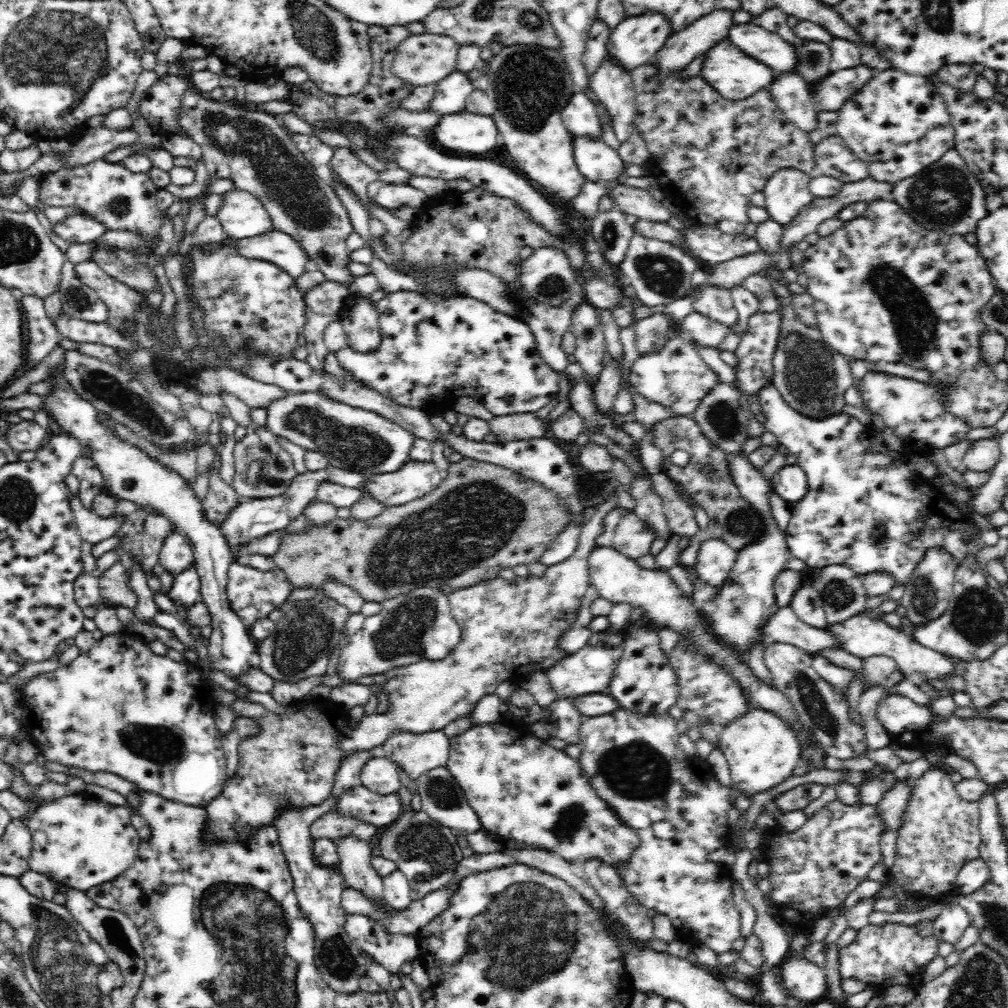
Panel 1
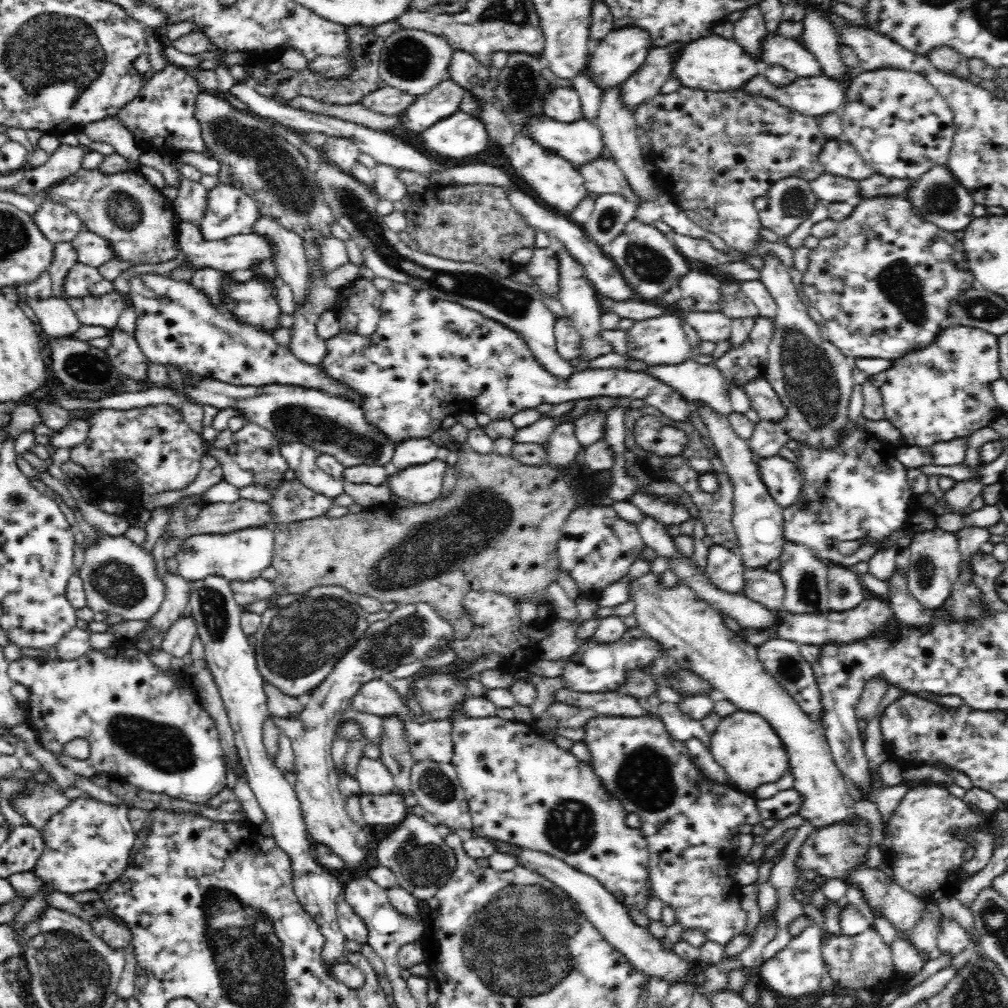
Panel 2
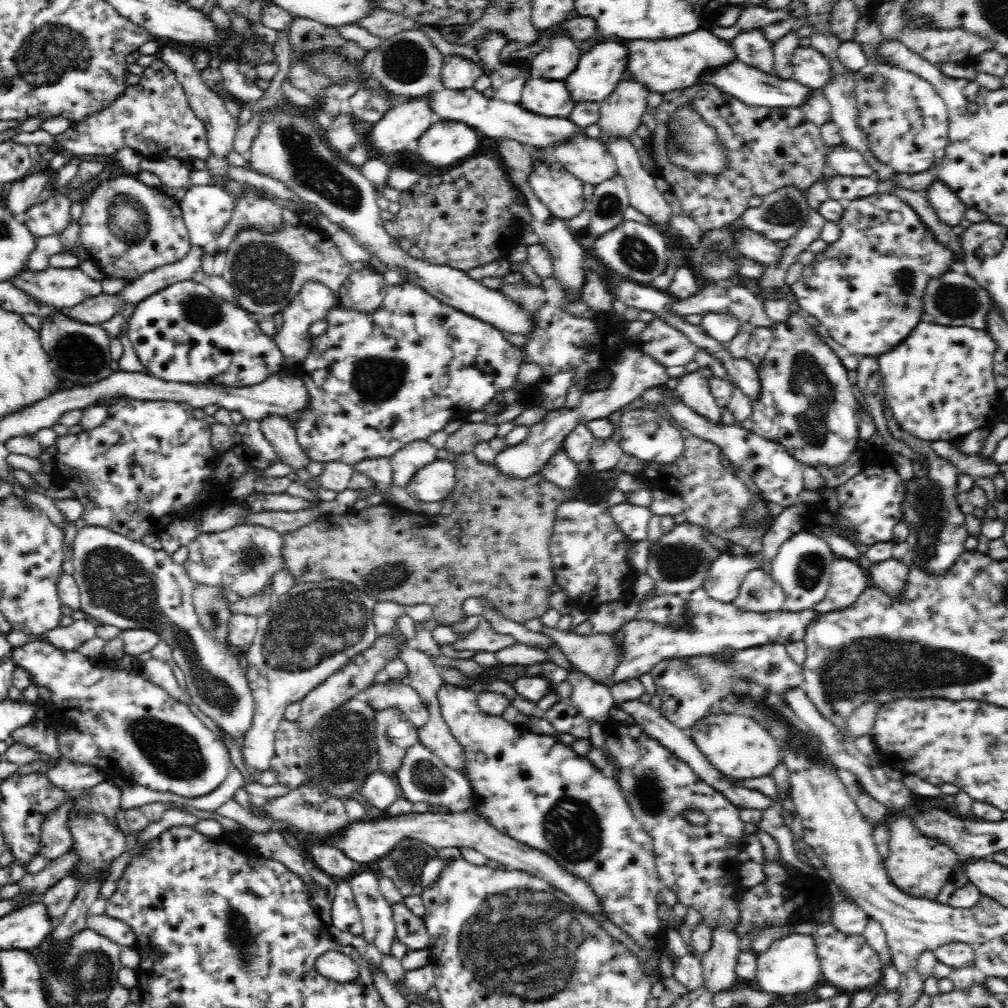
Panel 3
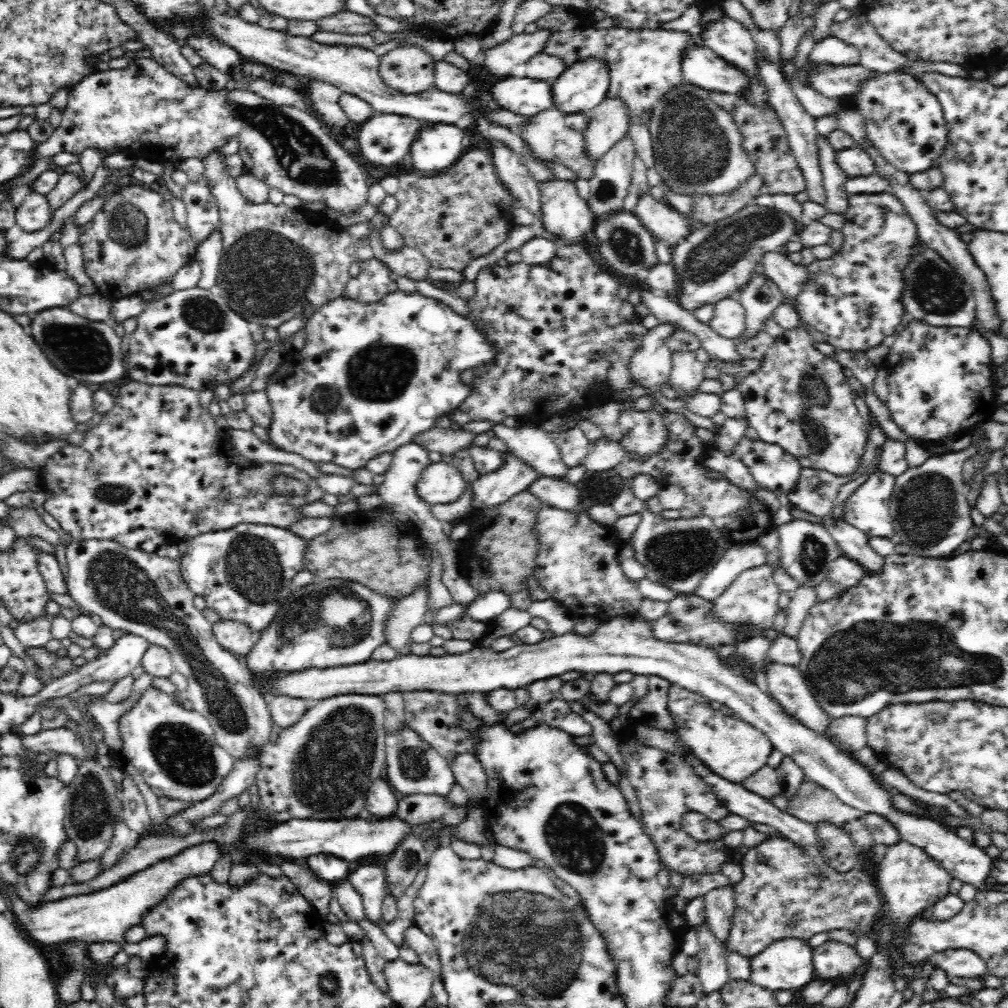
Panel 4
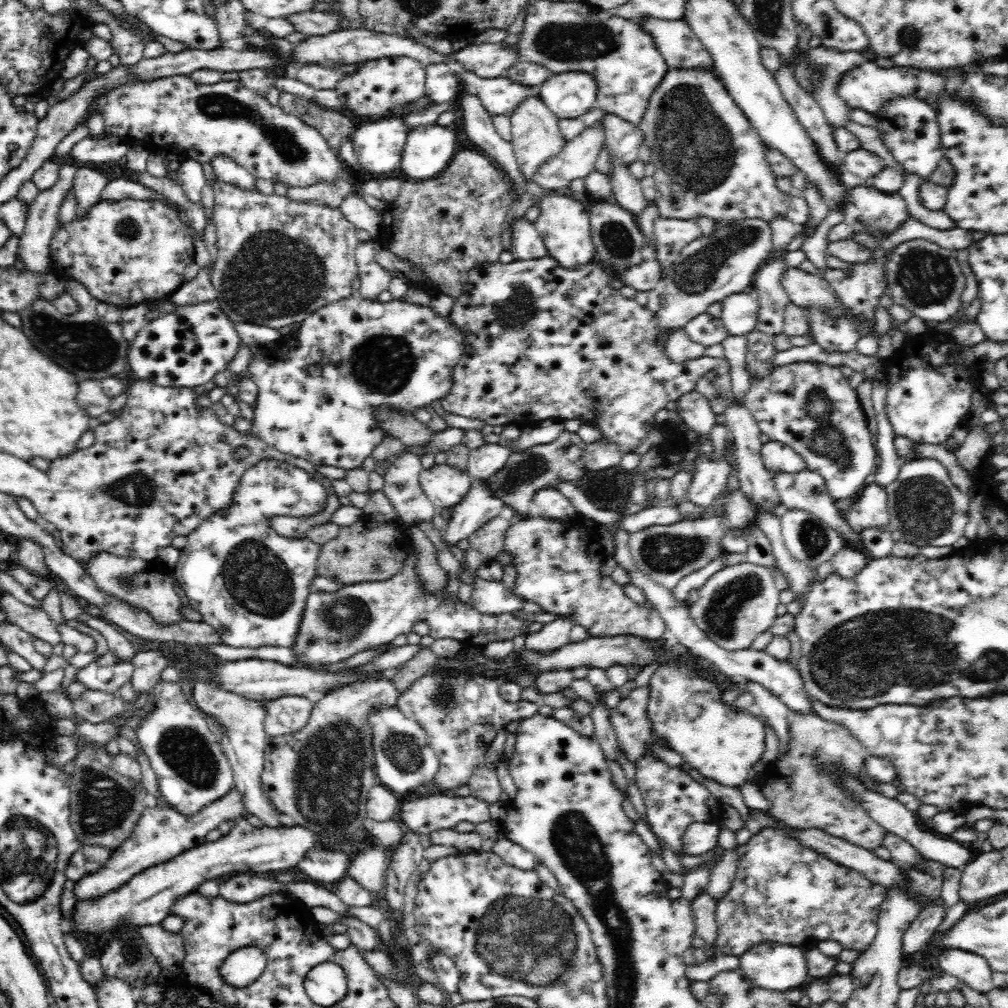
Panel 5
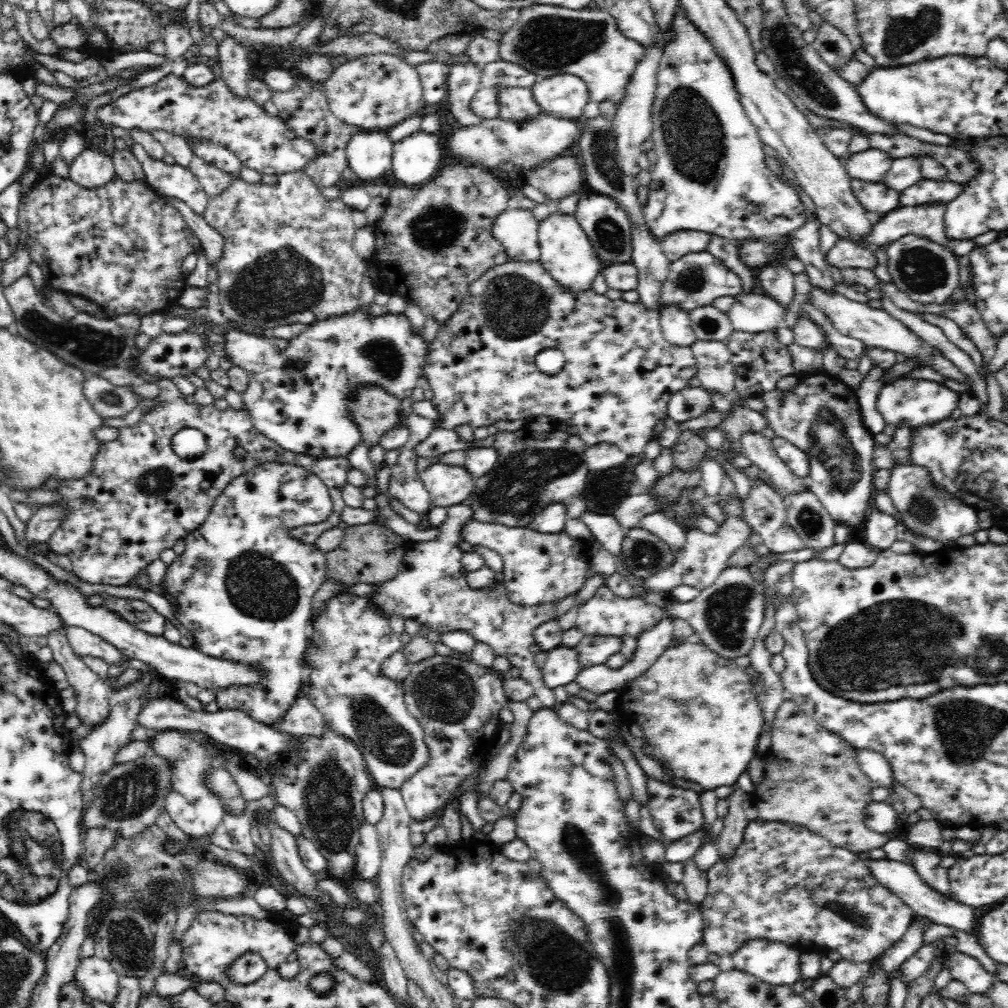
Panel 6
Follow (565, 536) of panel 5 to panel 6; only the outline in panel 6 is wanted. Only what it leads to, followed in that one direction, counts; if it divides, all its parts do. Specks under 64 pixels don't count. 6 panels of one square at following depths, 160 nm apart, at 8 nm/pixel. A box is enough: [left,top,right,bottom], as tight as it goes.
[460,519,665,638]

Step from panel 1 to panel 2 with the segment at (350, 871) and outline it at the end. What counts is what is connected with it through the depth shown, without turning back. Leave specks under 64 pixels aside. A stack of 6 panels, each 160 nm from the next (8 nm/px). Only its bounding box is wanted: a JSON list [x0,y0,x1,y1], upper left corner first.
[272,603,453,872]

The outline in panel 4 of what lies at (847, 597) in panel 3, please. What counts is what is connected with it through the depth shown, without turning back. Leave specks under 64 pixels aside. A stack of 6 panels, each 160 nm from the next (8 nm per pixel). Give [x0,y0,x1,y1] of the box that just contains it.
[817,555,867,600]

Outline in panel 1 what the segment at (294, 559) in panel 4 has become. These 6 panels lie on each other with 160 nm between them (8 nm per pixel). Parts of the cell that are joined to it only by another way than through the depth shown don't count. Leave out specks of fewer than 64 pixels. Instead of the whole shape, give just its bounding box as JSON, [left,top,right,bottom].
[159,533,195,575]

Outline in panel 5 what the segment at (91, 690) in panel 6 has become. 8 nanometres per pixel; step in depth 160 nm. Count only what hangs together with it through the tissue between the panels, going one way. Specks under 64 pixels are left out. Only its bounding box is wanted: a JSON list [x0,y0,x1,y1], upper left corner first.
[1,592,62,647]

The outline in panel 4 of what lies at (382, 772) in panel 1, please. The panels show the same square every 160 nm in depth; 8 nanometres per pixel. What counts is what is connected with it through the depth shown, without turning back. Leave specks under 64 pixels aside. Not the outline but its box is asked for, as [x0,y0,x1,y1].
[365,779,400,819]

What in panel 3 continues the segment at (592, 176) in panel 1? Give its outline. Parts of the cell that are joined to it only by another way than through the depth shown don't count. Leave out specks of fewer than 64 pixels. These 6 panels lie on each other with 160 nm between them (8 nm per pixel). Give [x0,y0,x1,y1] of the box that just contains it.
[418,87,584,148]

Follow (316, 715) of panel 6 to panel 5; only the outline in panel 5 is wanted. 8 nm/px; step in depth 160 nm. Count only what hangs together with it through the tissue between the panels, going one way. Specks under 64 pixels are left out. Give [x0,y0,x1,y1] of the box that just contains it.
[263,696,315,736]

